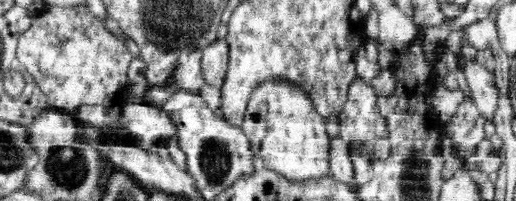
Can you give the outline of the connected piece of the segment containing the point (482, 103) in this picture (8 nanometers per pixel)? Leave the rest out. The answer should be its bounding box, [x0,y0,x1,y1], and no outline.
[458,56,498,118]

